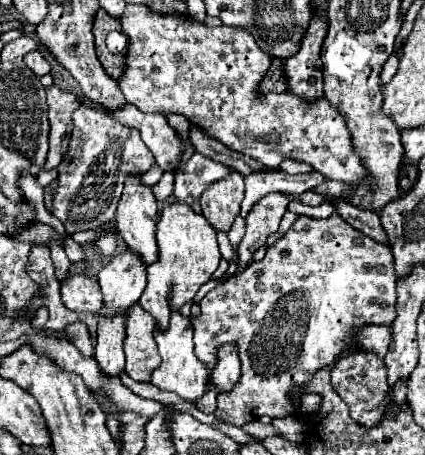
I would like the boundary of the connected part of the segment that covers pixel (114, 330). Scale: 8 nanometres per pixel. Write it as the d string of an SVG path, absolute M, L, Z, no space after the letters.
M116 314L114 318L98 318L98 336L96 336L96 354L94 360L98 362L102 374L116 378L124 370L124 324L122 314Z

